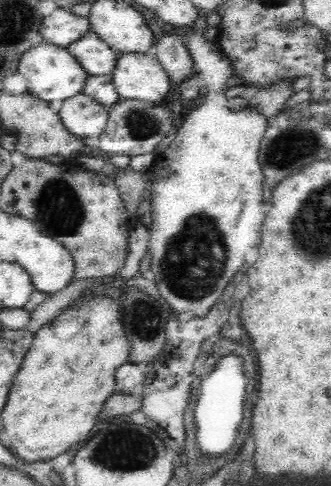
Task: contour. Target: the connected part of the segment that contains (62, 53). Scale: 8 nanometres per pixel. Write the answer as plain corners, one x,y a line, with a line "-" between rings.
42,42
28,50
20,58
18,72
26,79
29,94
49,103
65,101
72,96
76,96
76,94
82,93
89,76
71,51
50,42

